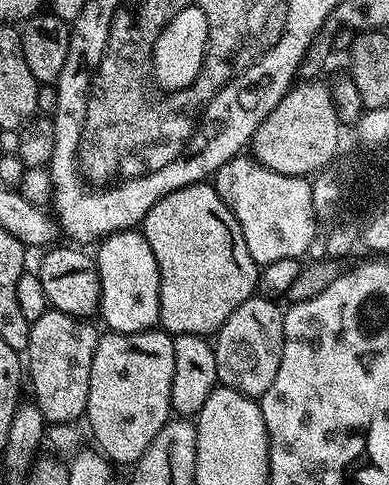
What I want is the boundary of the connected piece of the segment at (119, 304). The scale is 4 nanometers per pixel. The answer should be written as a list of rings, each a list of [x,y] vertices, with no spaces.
[[[137,228],[117,230],[108,238],[100,239],[97,248],[95,261],[101,285],[99,318],[109,325],[106,327],[114,334],[134,334],[154,329],[161,316],[161,277],[159,264],[155,264],[155,252],[151,252],[151,244],[147,244],[144,233]]]

